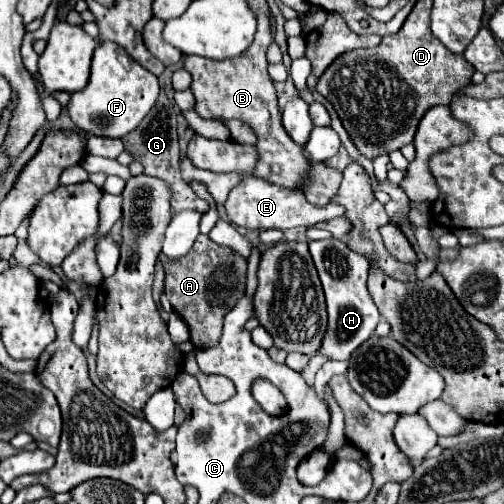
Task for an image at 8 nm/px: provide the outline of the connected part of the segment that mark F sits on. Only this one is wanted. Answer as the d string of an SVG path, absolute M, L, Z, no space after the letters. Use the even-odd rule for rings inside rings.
M102 41L92 59L92 73L86 89L72 93L68 103L68 113L78 129L102 137L124 137L134 131L140 121L150 113L160 93L158 77L138 65L126 49L114 45L112 41Z

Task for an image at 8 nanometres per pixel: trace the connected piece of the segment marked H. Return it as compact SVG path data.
M332 237L324 241L310 241L310 253L318 269L328 305L328 329L318 353L326 359L348 361L354 349L358 349L374 333L380 321L380 313L366 289L368 261L362 255L348 249L342 241Z

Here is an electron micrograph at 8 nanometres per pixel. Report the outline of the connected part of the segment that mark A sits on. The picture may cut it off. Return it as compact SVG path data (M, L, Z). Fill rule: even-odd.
M198 235L190 253L168 265L168 257L160 257L164 265L164 293L174 311L182 315L190 329L190 341L196 349L216 347L222 335L224 315L236 305L246 291L246 259L234 253L230 247L216 245L208 235Z

